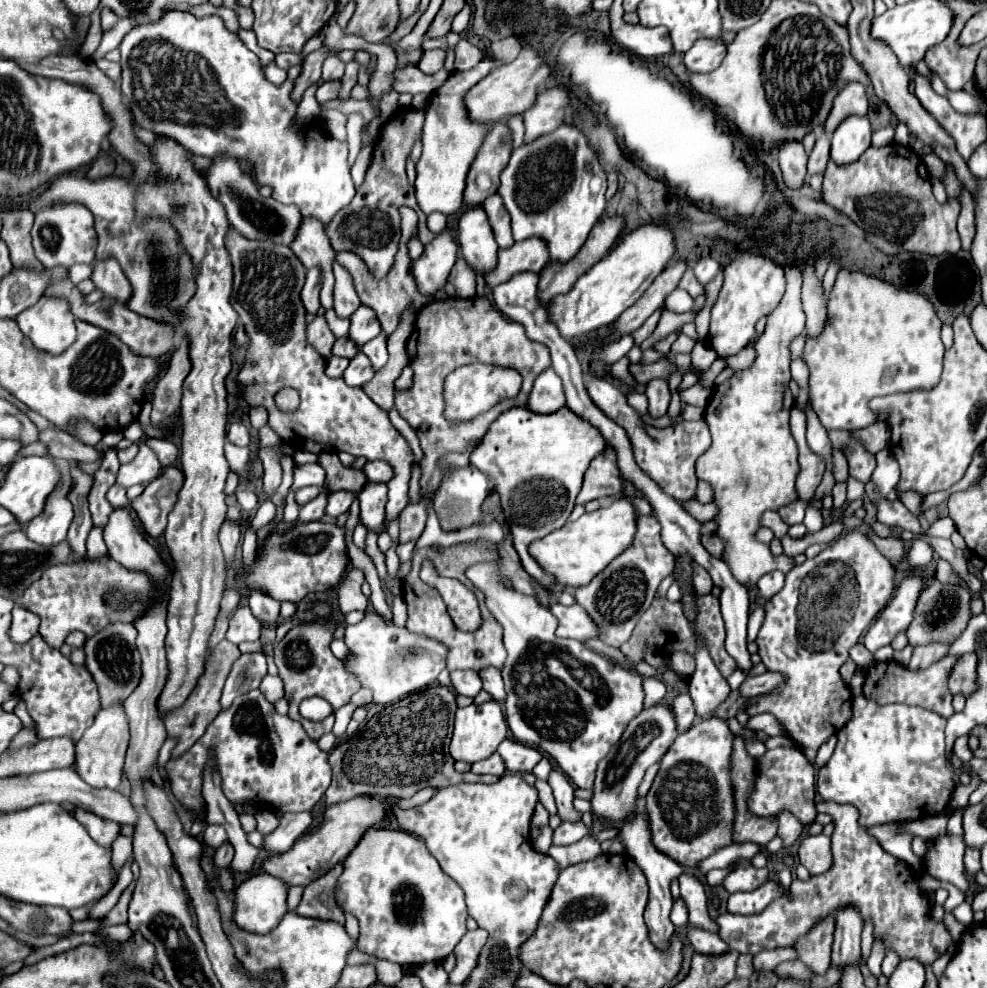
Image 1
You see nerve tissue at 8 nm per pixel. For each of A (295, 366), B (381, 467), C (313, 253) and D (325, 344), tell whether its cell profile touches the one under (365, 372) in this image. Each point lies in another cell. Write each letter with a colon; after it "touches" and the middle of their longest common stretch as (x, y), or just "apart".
A: touches (349, 385)
B: apart
C: apart
D: apart

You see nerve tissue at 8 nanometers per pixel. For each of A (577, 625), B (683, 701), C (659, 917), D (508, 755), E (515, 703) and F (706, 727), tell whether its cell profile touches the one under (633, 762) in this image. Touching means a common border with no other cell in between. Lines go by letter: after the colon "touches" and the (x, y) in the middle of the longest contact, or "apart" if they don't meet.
A: apart
B: touches (674, 721)
C: touches (628, 818)
D: apart
E: touches (611, 748)
F: touches (669, 747)

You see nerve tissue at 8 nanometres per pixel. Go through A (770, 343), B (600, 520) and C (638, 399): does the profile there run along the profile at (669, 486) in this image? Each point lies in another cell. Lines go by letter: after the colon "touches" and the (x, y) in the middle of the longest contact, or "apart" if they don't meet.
A: touches (702, 454)
B: apart
C: touches (632, 406)

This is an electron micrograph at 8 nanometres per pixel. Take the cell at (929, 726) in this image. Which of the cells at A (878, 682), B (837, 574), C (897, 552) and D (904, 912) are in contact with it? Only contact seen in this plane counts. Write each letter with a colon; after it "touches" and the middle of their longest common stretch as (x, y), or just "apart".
A: touches (905, 704)
B: touches (849, 719)
C: apart
D: touches (853, 806)

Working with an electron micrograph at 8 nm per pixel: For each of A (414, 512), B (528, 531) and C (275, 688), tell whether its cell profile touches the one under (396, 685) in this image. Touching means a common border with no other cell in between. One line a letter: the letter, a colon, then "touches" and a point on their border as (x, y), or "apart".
A: apart
B: apart
C: apart

